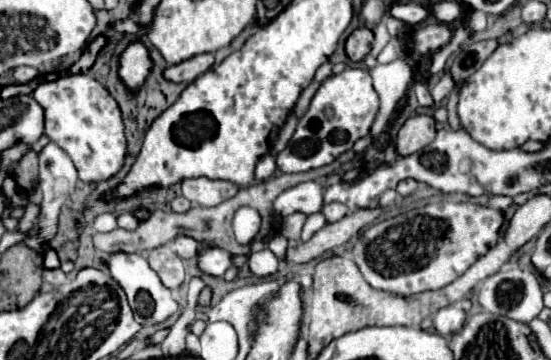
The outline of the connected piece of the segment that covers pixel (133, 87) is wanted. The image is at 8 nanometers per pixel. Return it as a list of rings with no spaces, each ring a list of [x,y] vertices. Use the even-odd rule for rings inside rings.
[[[145,40],[129,42],[129,46],[119,54],[119,78],[131,92],[141,90],[143,82],[151,74],[151,68],[153,62]]]

